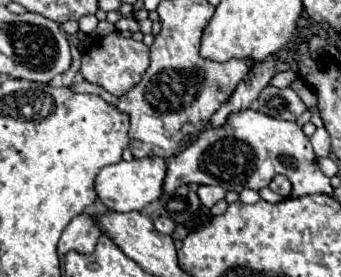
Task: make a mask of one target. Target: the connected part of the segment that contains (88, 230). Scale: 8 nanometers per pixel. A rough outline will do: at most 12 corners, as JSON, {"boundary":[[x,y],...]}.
{"boundary":[[77,215],[63,229],[57,253],[91,253],[103,229],[93,215]]}

